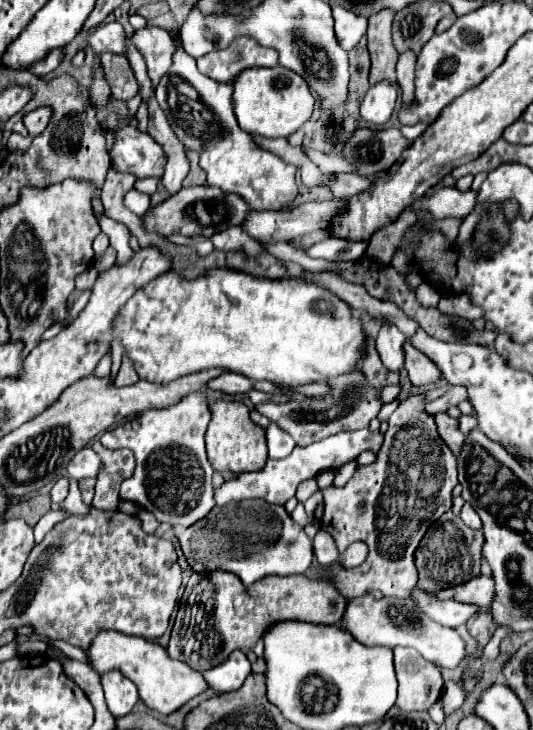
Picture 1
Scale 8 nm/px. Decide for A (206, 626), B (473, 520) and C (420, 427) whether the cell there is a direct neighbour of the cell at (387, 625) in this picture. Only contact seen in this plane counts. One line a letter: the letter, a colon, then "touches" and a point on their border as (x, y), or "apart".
A: touches (345, 610)
B: apart
C: touches (397, 596)

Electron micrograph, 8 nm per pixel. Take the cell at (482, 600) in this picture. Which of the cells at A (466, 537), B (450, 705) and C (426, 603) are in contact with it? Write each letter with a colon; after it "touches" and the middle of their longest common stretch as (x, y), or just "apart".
A: touches (458, 584)
B: apart
C: touches (456, 600)

